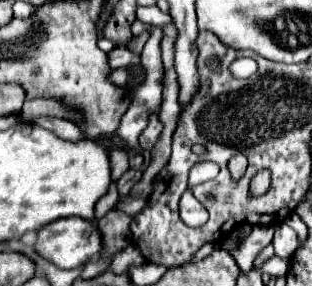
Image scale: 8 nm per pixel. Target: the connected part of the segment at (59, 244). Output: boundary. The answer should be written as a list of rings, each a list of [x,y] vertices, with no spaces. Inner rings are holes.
[[[65,217],[63,221],[53,221],[37,231],[37,253],[61,269],[75,269],[95,259],[101,251],[101,231],[95,221],[83,221],[81,217]]]

